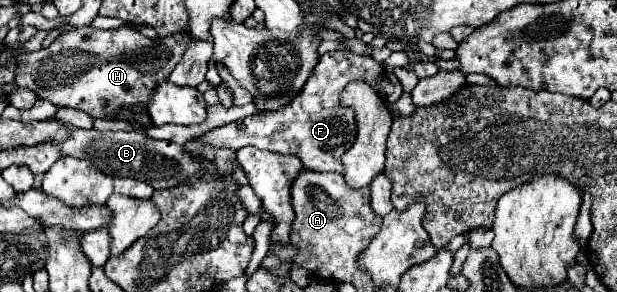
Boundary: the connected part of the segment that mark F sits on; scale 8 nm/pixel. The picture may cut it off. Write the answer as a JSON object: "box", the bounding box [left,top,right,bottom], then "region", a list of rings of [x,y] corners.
{"box":[199,51,383,173],"region":[[[349,51],[325,53],[315,65],[303,91],[299,93],[299,97],[295,97],[291,105],[273,113],[251,115],[235,123],[221,125],[199,137],[199,141],[211,143],[213,147],[229,147],[233,151],[253,145],[257,149],[267,149],[281,155],[295,155],[301,159],[303,167],[311,171],[343,173],[341,155],[349,149],[349,145],[353,145],[357,125],[355,125],[355,113],[339,103],[339,95],[345,89],[345,85],[355,79],[363,79],[377,89],[377,79],[381,73],[383,73],[381,65],[371,57],[355,55]]]}

